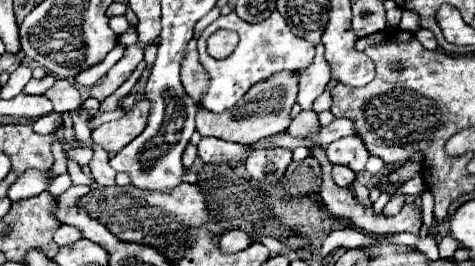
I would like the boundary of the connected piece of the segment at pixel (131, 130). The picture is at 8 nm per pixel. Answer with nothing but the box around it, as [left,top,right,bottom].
[92,99,150,153]

